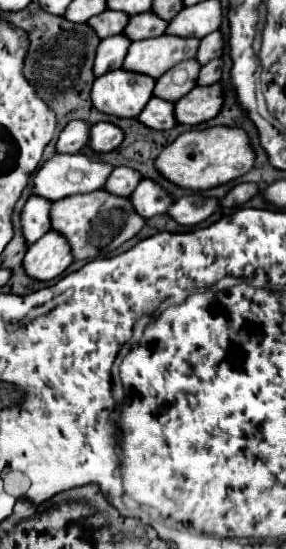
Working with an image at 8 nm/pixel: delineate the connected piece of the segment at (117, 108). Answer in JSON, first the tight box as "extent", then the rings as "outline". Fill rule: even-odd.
{"extent":[92,71,154,119],"outline":[[[108,71],[92,85],[92,105],[106,115],[132,119],[146,107],[152,97],[154,79],[146,75],[132,75],[130,71]]]}

